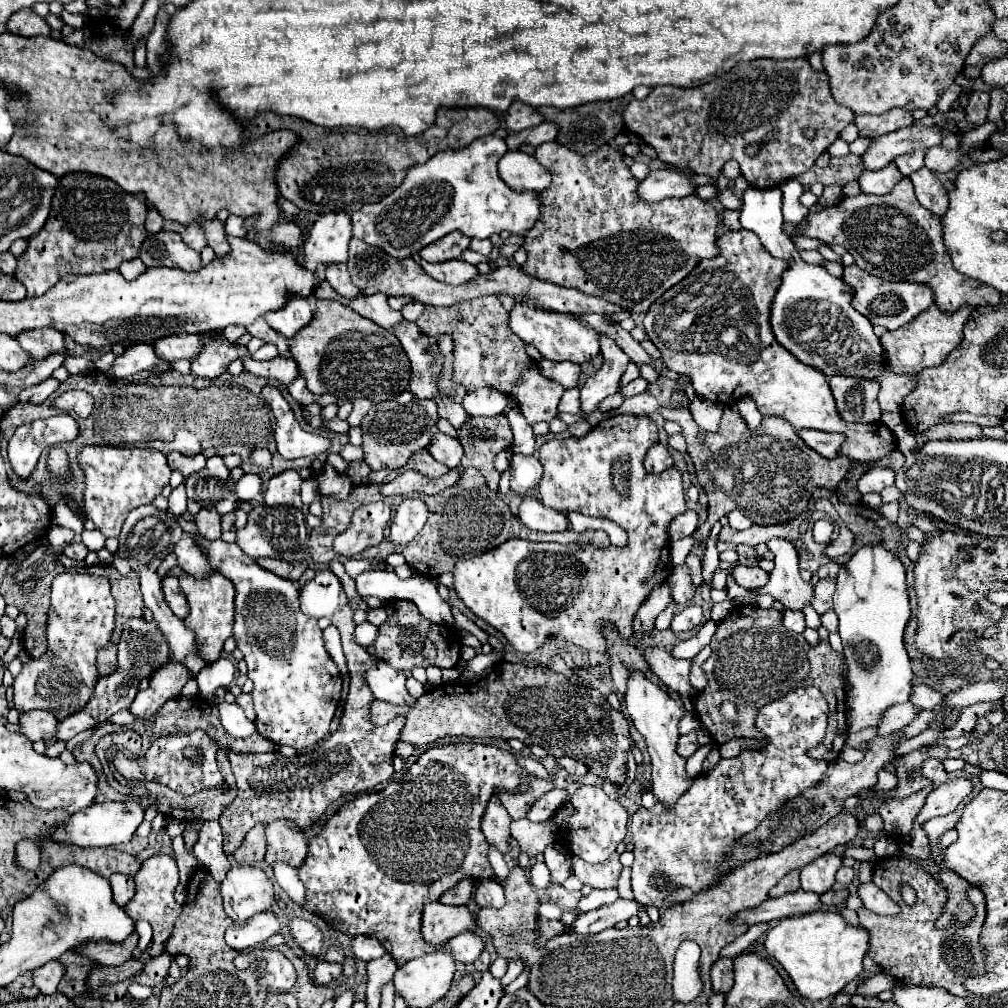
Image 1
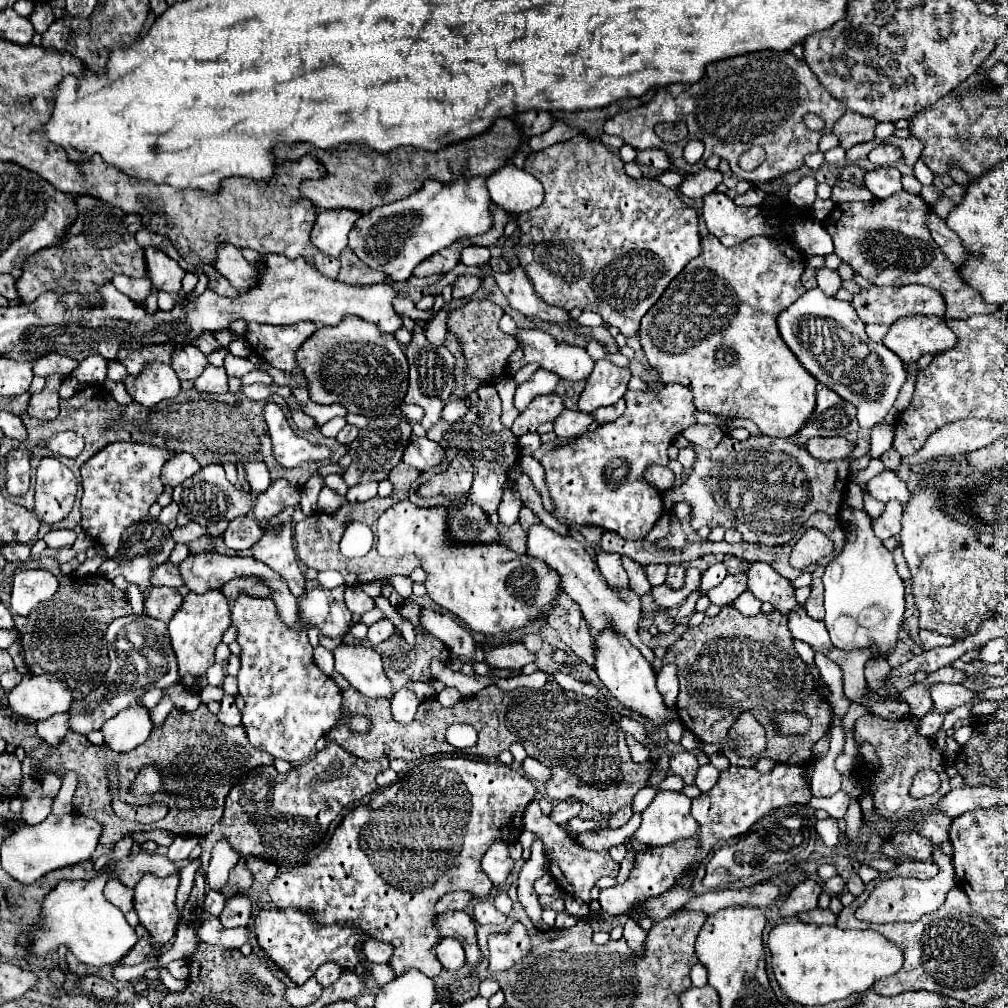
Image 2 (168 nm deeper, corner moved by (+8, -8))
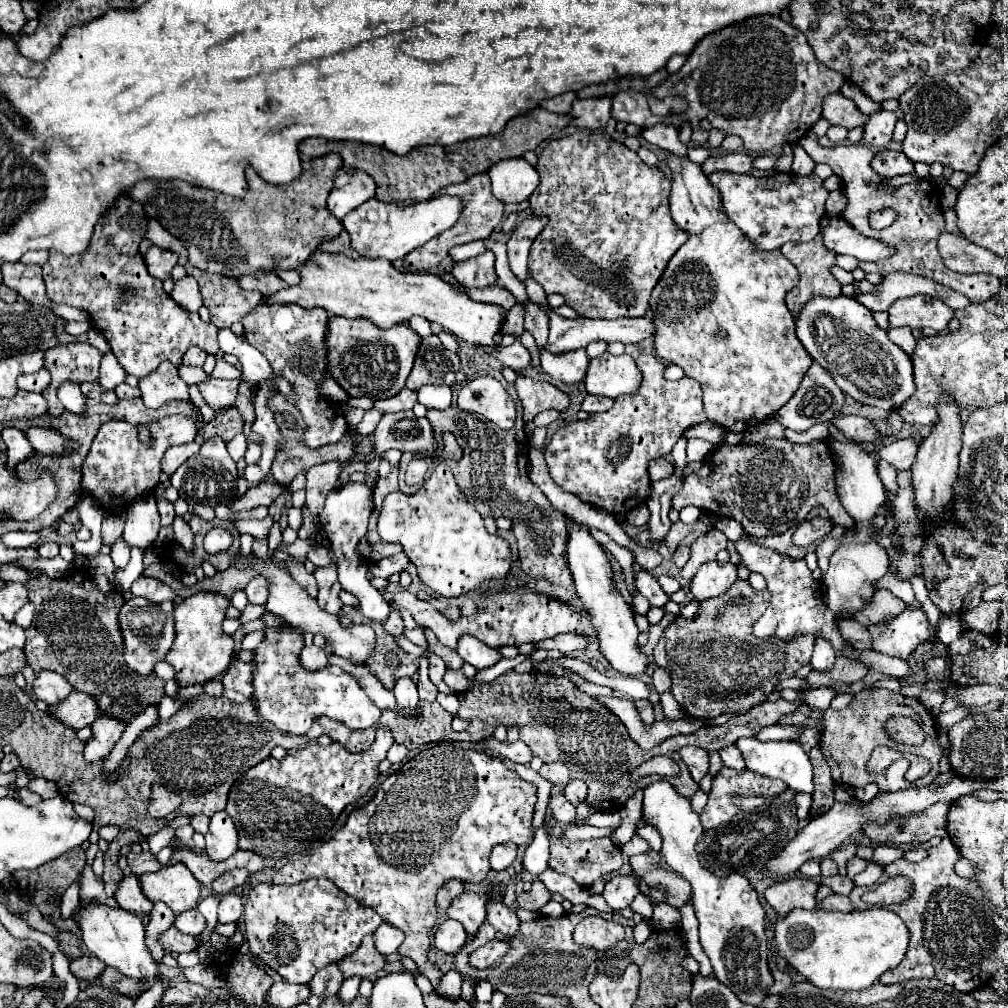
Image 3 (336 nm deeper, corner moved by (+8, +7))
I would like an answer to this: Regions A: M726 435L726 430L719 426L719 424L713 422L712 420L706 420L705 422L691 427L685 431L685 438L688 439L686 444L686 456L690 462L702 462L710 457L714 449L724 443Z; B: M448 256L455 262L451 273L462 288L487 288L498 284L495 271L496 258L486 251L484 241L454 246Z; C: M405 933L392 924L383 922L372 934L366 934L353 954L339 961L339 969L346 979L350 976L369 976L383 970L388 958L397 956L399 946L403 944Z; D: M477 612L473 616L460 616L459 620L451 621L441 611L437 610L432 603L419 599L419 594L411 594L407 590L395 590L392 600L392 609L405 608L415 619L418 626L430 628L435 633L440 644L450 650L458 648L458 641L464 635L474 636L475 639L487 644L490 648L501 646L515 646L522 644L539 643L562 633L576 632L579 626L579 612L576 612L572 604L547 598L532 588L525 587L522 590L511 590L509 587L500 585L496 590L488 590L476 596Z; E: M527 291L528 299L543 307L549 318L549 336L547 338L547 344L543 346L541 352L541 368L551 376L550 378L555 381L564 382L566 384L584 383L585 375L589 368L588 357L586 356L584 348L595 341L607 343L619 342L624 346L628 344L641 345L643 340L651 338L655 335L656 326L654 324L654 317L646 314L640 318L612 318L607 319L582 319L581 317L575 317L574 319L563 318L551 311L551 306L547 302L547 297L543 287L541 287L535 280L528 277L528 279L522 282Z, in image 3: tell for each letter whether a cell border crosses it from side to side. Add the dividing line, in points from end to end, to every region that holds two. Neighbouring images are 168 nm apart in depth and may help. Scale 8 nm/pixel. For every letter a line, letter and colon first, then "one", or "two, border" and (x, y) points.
A: two, border (688, 439), (704, 439), (716, 446)
B: two, border (485, 251), (470, 258), (456, 263)
C: two, border (373, 933), (374, 945), (387, 958)
D: one
E: two, border (583, 349), (565, 351), (562, 354), (542, 351)

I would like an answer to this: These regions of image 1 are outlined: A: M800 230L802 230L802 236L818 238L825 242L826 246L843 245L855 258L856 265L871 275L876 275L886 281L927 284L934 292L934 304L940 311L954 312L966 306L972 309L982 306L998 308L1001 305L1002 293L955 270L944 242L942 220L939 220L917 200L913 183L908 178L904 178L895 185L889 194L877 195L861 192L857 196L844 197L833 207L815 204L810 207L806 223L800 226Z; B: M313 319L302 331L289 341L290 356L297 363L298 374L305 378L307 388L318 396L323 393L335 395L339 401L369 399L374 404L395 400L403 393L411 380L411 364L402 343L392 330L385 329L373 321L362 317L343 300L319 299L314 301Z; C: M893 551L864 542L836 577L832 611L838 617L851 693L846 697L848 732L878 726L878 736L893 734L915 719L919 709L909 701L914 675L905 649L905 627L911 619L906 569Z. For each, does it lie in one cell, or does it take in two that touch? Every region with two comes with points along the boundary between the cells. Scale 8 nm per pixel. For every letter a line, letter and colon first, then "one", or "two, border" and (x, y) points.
A: one
B: one
C: two, border (908, 701), (891, 704), (882, 713), (879, 725)

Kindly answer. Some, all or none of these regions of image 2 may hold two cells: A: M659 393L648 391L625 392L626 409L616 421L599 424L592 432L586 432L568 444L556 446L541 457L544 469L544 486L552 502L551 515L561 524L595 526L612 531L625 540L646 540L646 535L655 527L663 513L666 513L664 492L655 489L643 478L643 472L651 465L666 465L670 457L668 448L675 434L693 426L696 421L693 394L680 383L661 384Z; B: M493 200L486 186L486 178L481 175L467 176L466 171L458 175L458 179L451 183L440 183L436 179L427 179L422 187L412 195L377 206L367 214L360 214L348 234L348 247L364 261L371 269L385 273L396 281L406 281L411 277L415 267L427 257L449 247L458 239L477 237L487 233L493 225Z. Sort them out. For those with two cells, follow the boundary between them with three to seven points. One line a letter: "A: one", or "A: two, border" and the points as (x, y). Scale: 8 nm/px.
A: one
B: one

